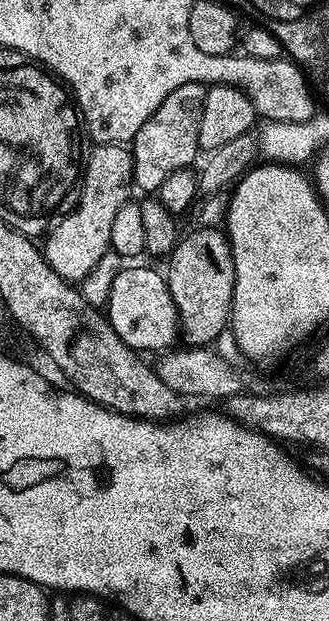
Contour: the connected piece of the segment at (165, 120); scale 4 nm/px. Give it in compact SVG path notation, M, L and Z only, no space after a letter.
M183 83L183 87L175 87L163 103L139 127L131 142L133 176L132 184L141 188L145 195L156 194L158 187L171 175L171 171L188 169L199 156L199 123L203 119L203 103L206 86L199 83Z

